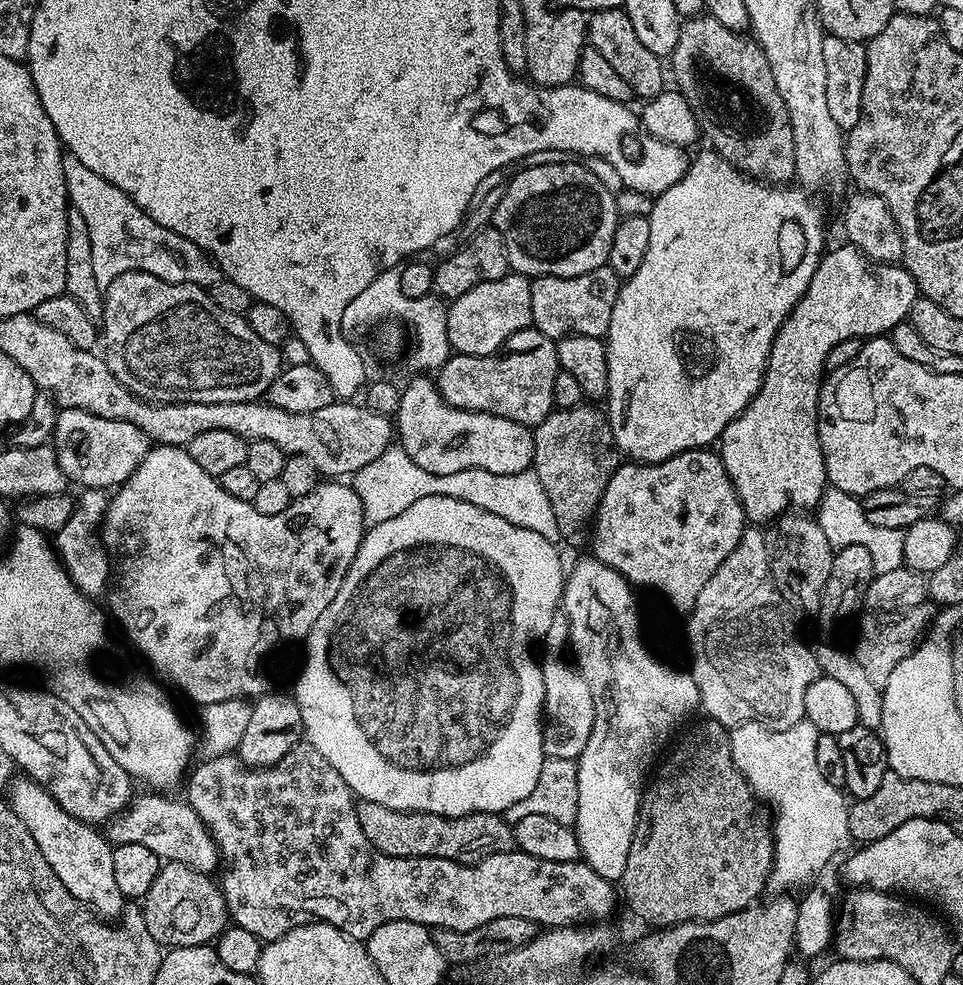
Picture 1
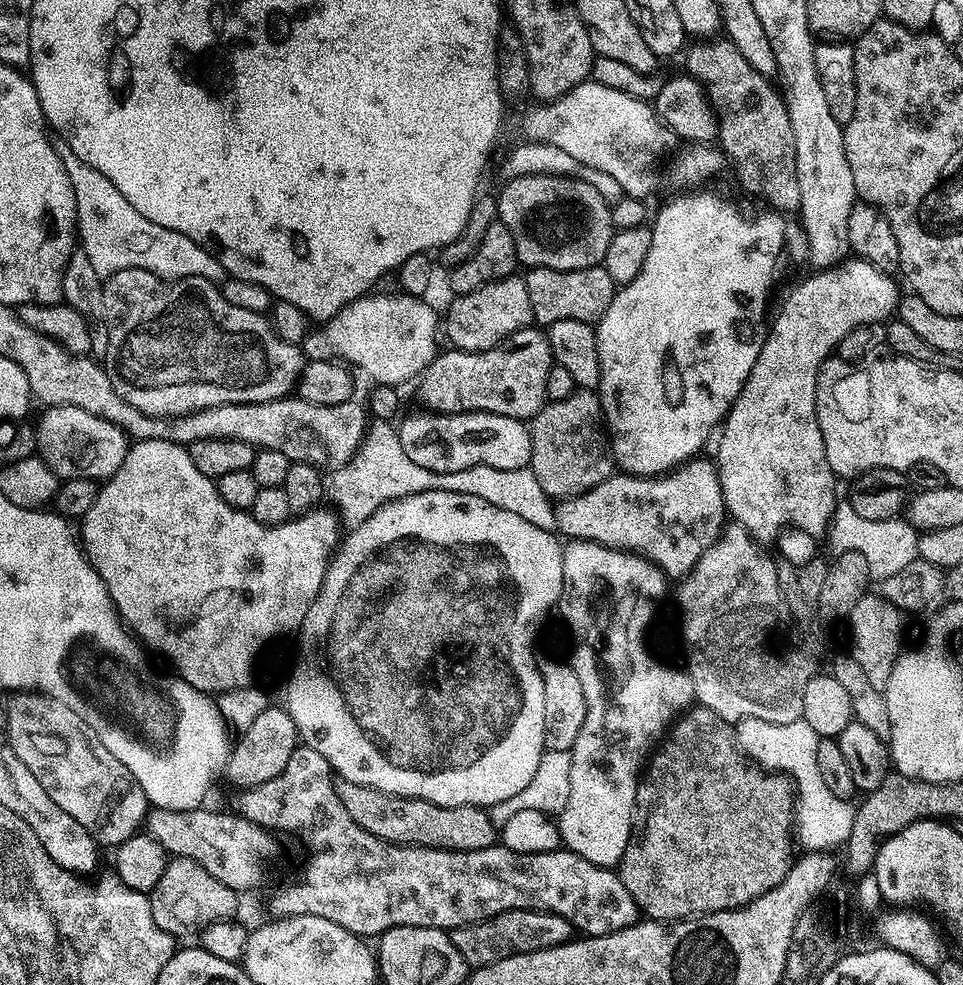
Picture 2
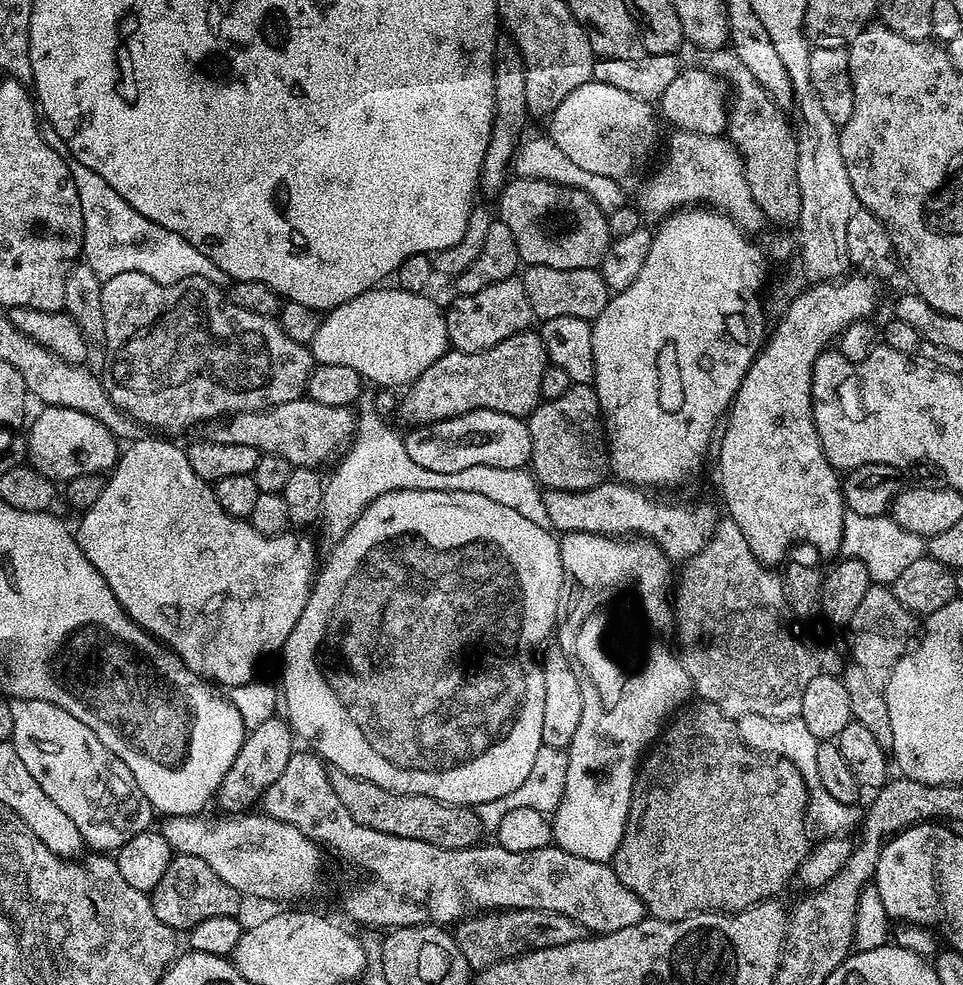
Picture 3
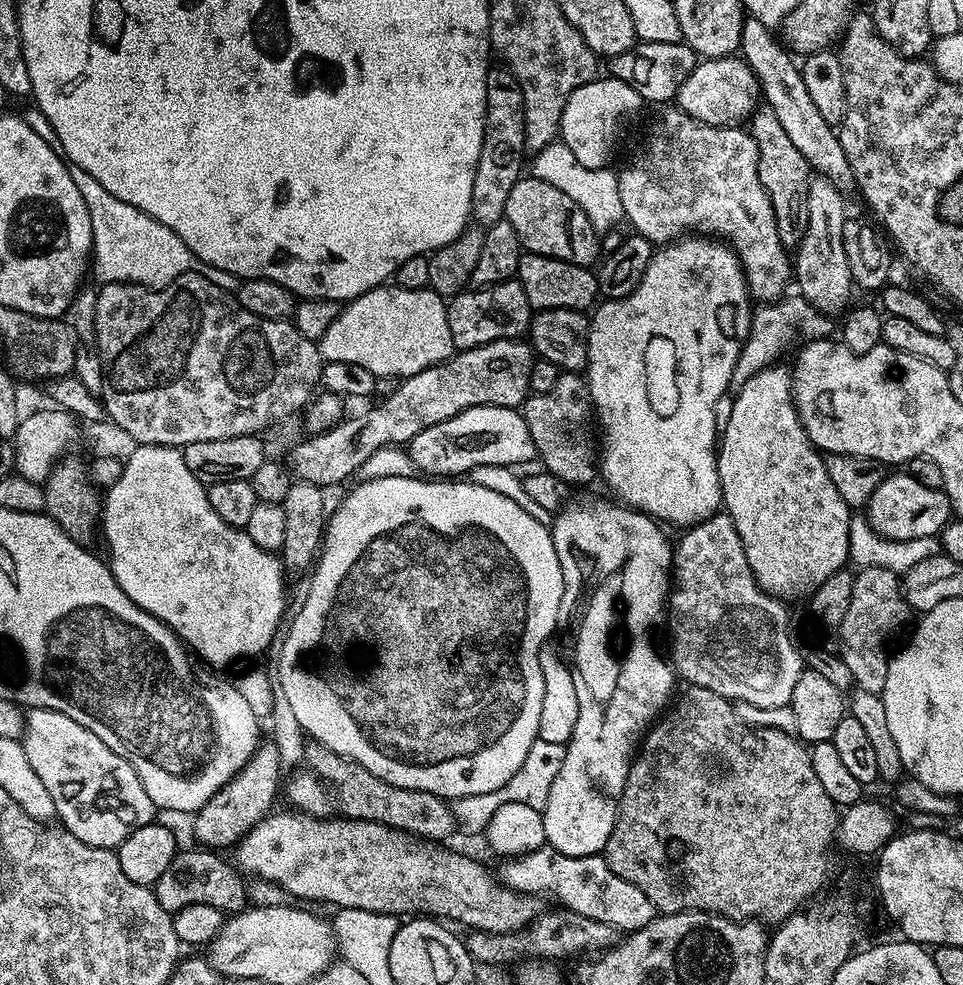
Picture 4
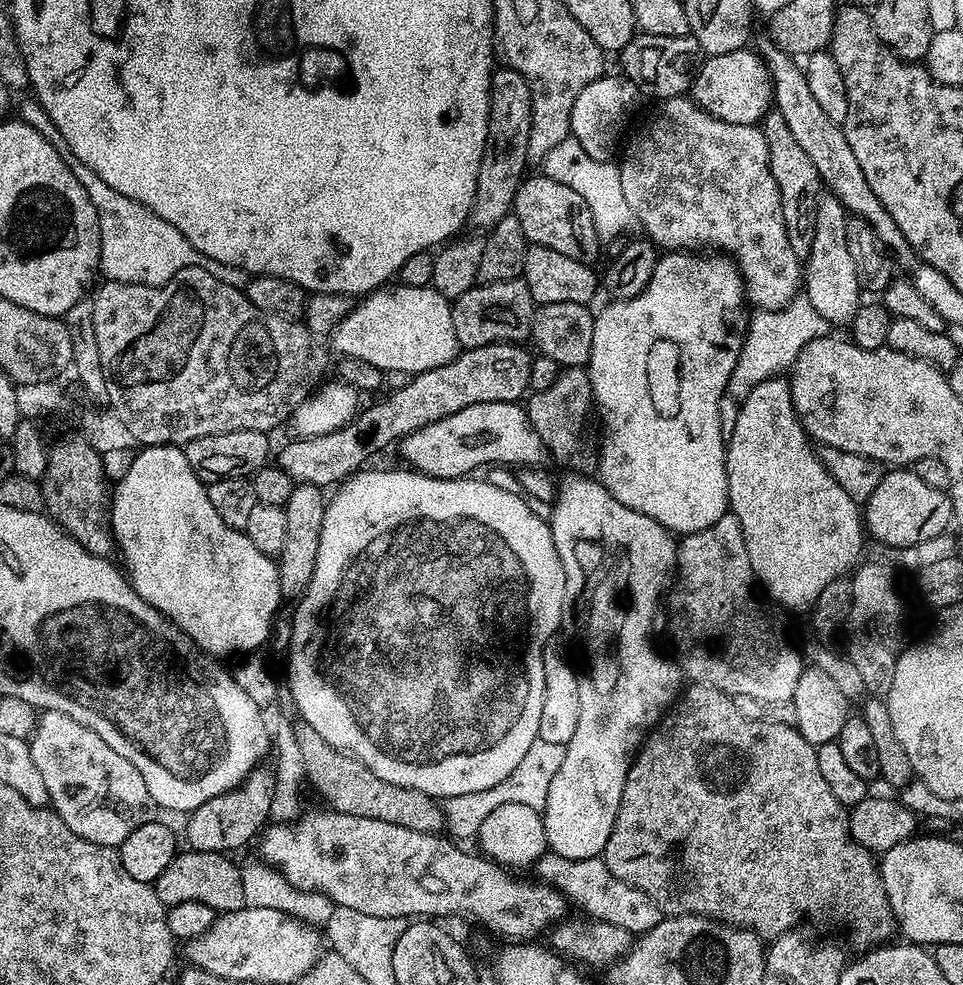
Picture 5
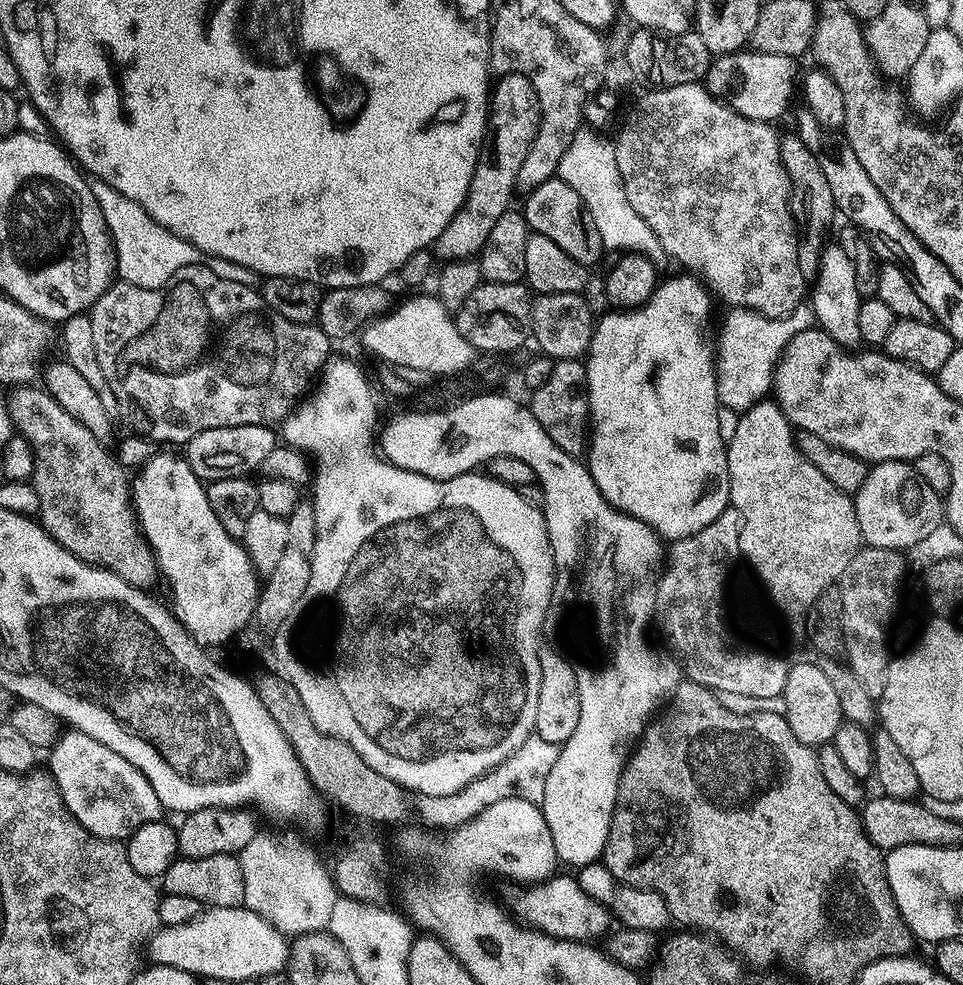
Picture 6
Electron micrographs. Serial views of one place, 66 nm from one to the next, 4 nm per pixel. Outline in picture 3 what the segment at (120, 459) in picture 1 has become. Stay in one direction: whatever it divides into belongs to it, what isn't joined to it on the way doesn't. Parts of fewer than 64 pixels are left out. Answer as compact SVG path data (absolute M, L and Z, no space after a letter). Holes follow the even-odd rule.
M44 406L32 420L32 429L27 429L27 463L36 468L53 482L67 482L94 474L107 473L116 467L118 459L118 441L106 430L102 422L90 418L73 408L53 408Z

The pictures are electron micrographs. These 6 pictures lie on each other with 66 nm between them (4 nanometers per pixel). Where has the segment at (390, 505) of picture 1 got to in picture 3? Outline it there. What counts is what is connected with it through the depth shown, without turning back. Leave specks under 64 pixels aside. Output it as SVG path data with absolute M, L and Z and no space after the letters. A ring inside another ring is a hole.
M373 410L360 412L358 416L358 427L356 435L350 447L339 457L336 469L332 473L327 473L324 482L324 507L322 509L322 524L324 520L324 530L328 534L329 545L339 544L341 538L345 536L354 521L374 503L382 494L390 494L398 490L442 490L443 492L465 492L466 494L482 494L485 498L490 498L490 502L498 502L502 506L510 506L510 510L515 510L517 514L522 514L522 518L529 522L535 522L537 526L552 528L552 519L546 510L544 492L538 483L535 475L527 467L523 468L503 468L502 466L470 466L467 470L458 470L454 474L442 474L438 470L426 470L426 466L418 466L410 454L406 454L404 436L396 433L388 425L389 421Z

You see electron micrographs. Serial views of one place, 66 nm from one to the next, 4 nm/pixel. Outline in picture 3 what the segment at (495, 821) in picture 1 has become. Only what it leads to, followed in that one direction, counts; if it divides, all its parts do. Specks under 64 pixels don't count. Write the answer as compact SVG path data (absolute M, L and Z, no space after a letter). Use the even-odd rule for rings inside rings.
M333 767L328 768L328 777L342 806L350 810L350 818L370 830L398 838L430 842L430 846L439 848L475 848L481 843L480 835L485 835L486 829L481 826L478 814L471 807L447 804L422 794L391 792L374 782Z

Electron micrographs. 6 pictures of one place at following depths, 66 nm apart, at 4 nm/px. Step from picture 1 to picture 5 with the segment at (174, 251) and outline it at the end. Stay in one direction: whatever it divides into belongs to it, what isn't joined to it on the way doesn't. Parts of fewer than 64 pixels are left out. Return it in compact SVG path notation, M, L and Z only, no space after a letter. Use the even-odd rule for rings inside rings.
M69 155L67 161L70 174L74 174L78 182L82 182L96 211L100 223L99 271L103 275L105 272L108 280L160 288L166 282L170 282L170 278L174 278L178 270L207 268L210 274L214 274L214 278L218 278L218 282L226 282L226 286L234 286L241 290L248 287L249 273L234 266L226 266L222 262L206 259L201 252L194 250L194 246L190 246L190 242L186 242L181 232L170 226L170 222L158 218L158 214L154 214L146 206L106 186L106 182L102 182L102 178L98 178L98 174L94 174L94 170L90 170L90 166L86 166L77 156Z

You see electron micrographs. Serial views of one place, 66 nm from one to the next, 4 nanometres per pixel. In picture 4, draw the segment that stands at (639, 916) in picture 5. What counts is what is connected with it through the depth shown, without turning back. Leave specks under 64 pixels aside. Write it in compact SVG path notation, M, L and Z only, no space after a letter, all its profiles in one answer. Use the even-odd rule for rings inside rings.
M545 846L525 856L505 859L501 864L504 865L498 871L498 879L506 887L531 896L553 896L561 909L594 918L594 922L606 922L606 926L614 926L622 934L637 932L658 915L650 898L626 878L618 878L600 854L571 856Z

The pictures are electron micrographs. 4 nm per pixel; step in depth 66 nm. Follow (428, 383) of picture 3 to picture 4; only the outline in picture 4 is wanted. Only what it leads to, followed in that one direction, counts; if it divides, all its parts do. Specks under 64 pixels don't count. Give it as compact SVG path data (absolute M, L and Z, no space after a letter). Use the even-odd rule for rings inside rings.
M523 339L499 340L477 348L457 351L440 364L413 376L403 377L397 388L364 416L364 421L341 419L318 436L296 444L286 457L296 480L321 486L340 484L363 466L366 458L380 448L404 446L422 430L462 414L474 406L502 406L519 409L532 392L530 376L534 349ZM524 343L524 344L523 344Z

